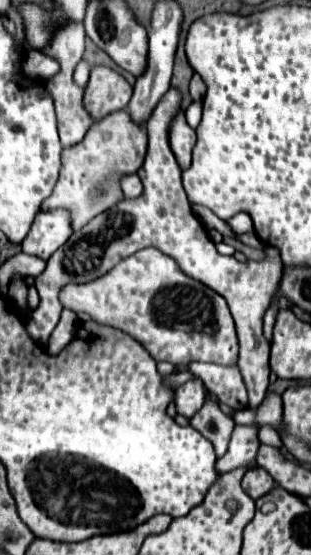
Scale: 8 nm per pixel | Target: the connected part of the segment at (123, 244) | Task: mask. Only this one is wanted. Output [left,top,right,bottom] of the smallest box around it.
[25,88,283,408]

